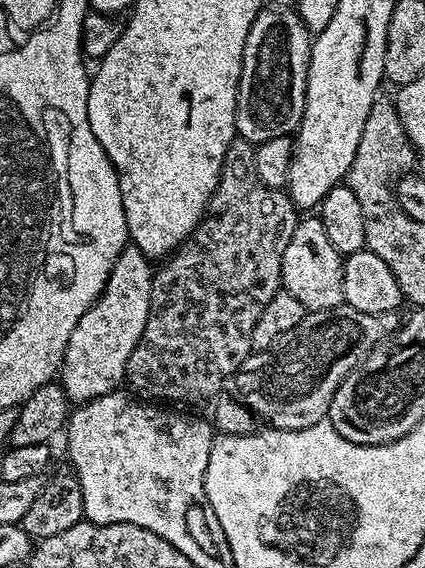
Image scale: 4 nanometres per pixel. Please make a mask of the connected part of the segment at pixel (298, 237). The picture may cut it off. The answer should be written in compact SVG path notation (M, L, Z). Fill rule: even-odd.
M318 217L300 218L293 229L293 237L289 237L289 245L285 245L285 257L281 265L282 290L293 293L293 297L297 297L297 301L301 301L301 305L308 312L342 307L343 260L344 256L337 249L333 249L329 236L325 234L325 225Z

